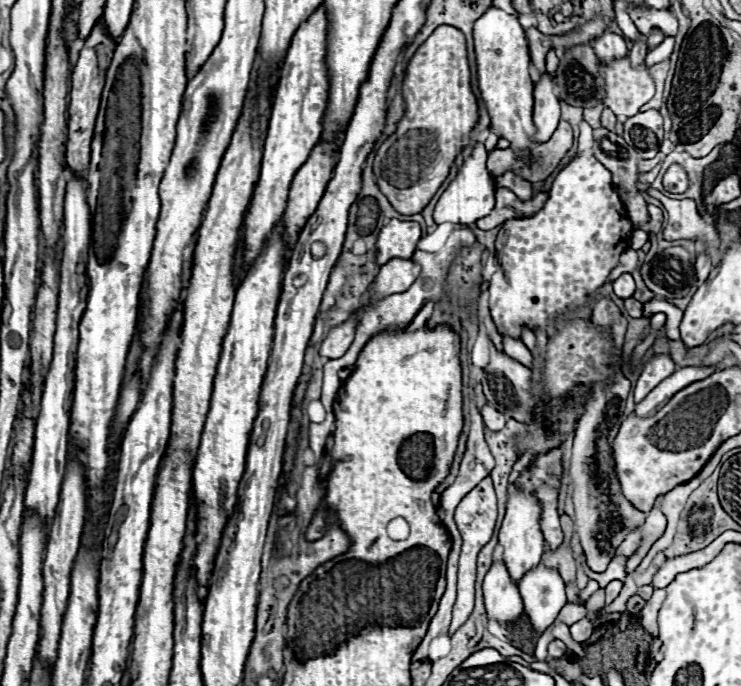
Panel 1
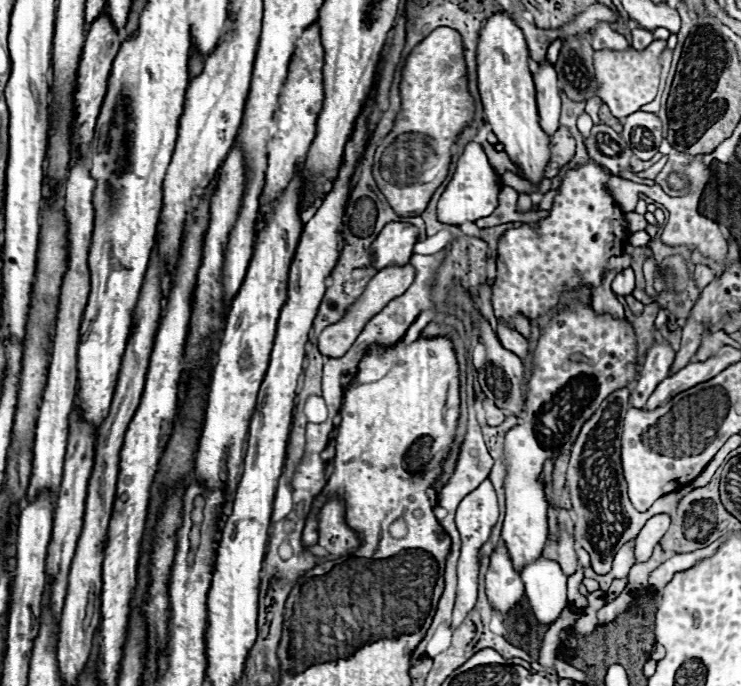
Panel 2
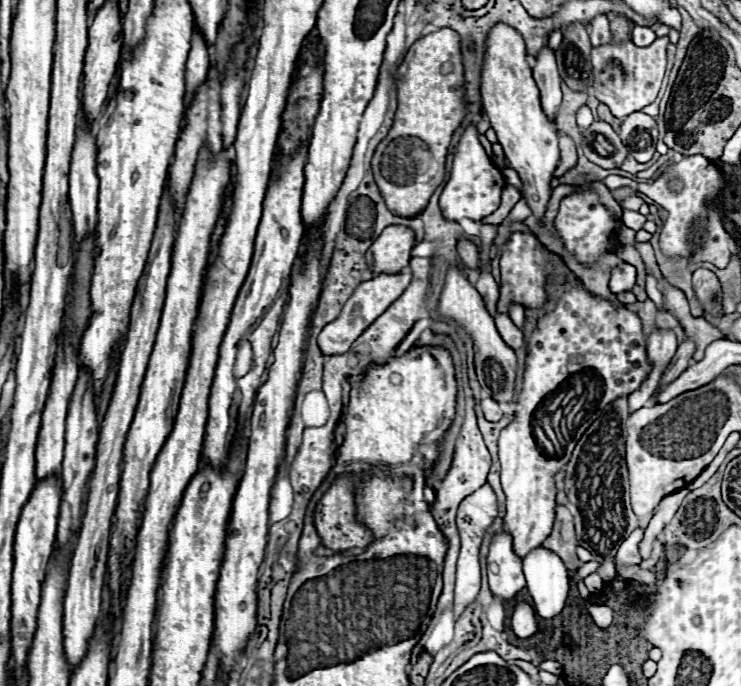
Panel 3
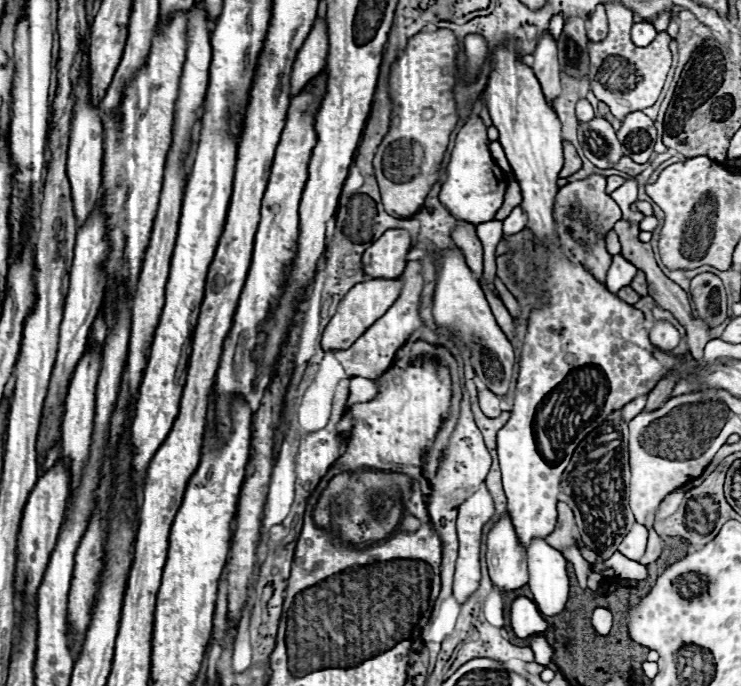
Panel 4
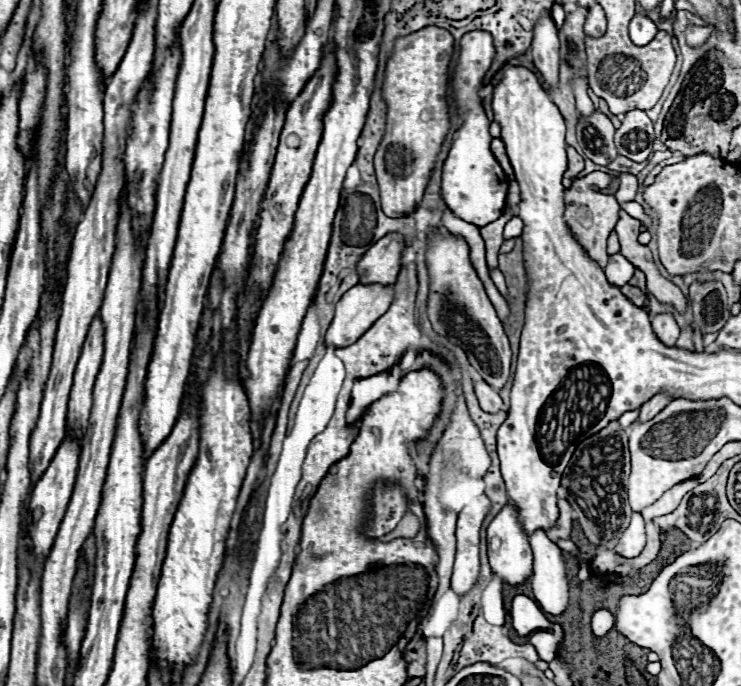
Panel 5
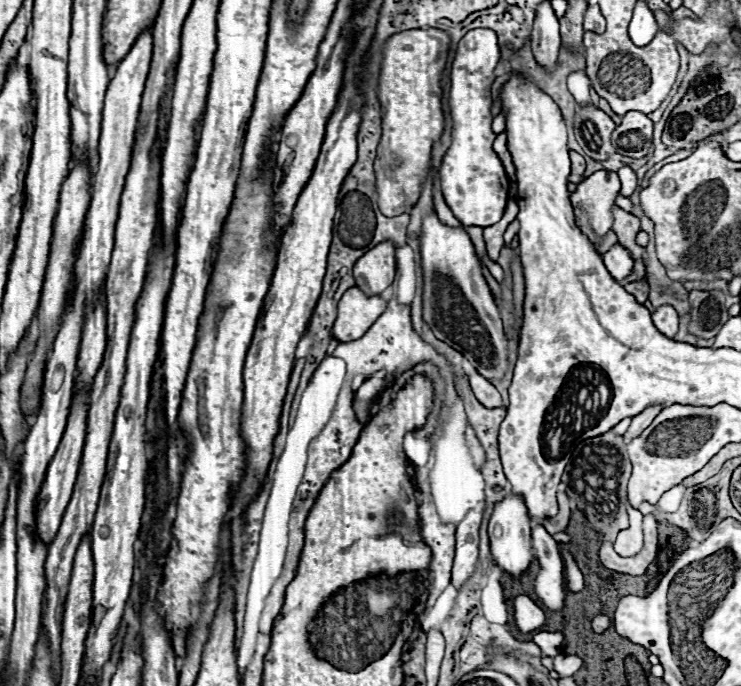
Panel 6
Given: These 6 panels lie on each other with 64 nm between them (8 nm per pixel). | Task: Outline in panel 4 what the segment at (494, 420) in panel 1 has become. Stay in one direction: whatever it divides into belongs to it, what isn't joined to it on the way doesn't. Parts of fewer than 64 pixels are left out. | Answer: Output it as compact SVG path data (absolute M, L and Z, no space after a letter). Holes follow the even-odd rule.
M480 388L478 390L478 398L480 398L480 408L486 416L496 418L502 410L500 410L500 398L494 396L494 392L490 392L488 388Z

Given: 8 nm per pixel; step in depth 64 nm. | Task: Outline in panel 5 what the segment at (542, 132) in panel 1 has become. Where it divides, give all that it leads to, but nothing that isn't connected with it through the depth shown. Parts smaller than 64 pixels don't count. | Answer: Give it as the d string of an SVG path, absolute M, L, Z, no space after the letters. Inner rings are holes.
M546 12L546 16L540 16L534 28L534 40L530 54L534 58L536 70L542 74L546 86L558 84L558 28L552 20L552 16Z

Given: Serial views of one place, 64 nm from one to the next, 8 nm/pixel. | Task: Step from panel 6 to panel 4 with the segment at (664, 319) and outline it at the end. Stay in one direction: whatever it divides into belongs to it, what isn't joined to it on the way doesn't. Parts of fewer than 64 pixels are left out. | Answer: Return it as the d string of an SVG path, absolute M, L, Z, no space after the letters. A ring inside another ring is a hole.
M654 320L650 328L650 340L660 350L674 350L678 346L680 334L668 320Z

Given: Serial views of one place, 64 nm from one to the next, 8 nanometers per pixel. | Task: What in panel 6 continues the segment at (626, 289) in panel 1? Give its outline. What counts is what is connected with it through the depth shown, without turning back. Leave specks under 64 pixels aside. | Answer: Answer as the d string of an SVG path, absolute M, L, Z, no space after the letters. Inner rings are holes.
M614 244L606 254L602 254L604 256L604 264L606 264L606 268L608 268L608 272L620 282L620 280L624 280L630 272L632 272L632 264L634 264L634 260L632 260L632 256L630 256L630 252L626 252L626 248L622 248L622 244Z

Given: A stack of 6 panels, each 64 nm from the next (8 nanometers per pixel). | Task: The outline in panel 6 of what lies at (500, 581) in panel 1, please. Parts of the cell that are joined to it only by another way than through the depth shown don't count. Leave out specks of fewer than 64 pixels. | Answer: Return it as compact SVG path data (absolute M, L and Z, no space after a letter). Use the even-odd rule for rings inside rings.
M510 492L504 500L500 500L494 506L490 526L488 526L488 536L490 536L490 550L494 556L494 562L506 570L512 576L520 576L532 562L532 546L530 546L530 516L526 512L526 504L522 496L514 496Z

